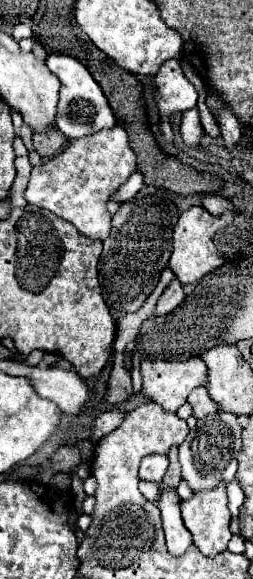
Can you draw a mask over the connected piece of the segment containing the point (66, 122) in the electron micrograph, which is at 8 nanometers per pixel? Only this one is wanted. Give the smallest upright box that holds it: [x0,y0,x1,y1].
[46,54,116,140]

